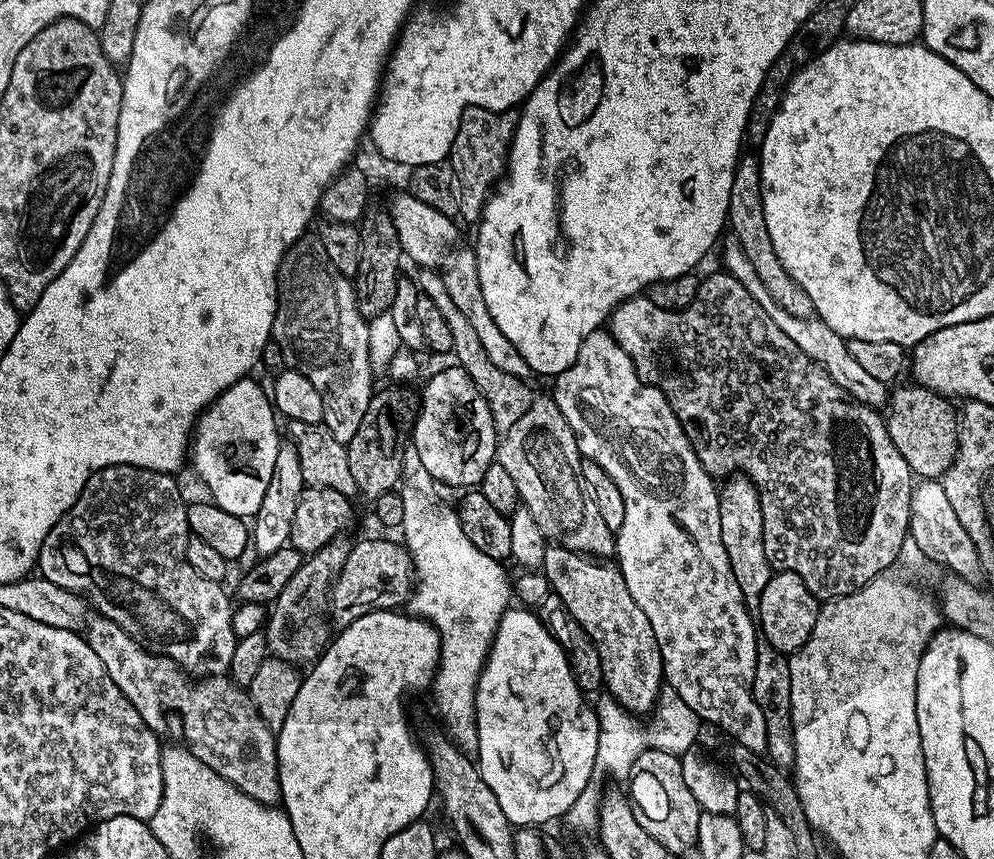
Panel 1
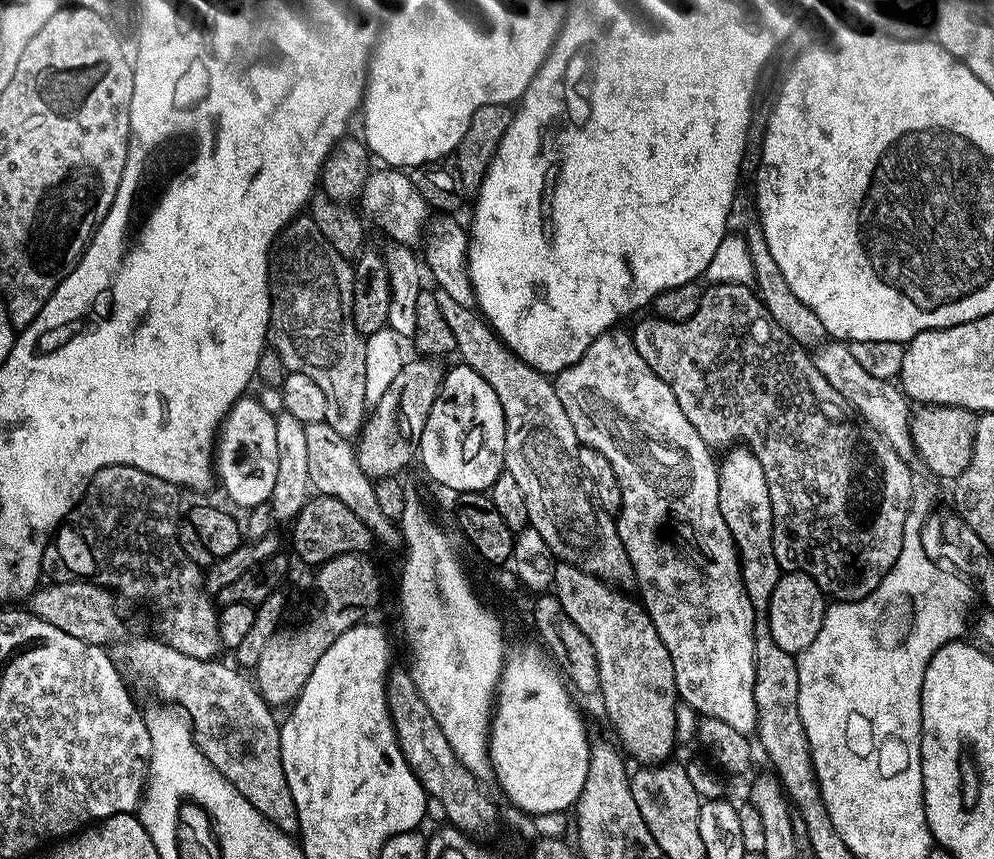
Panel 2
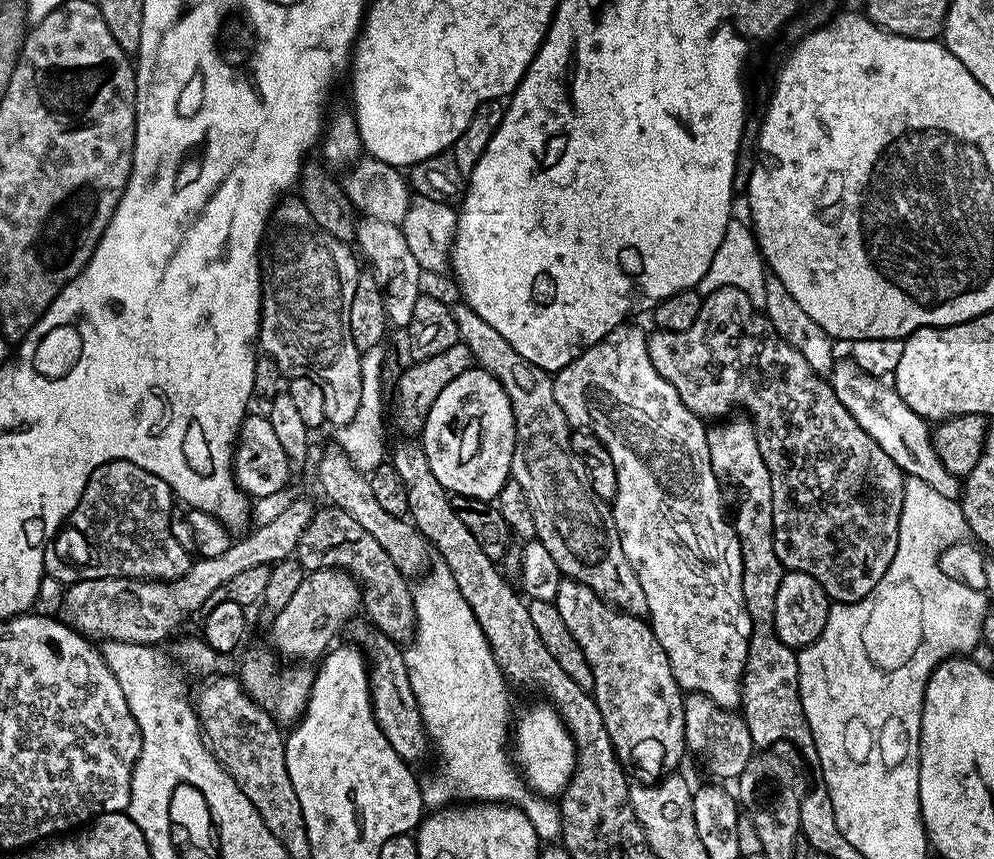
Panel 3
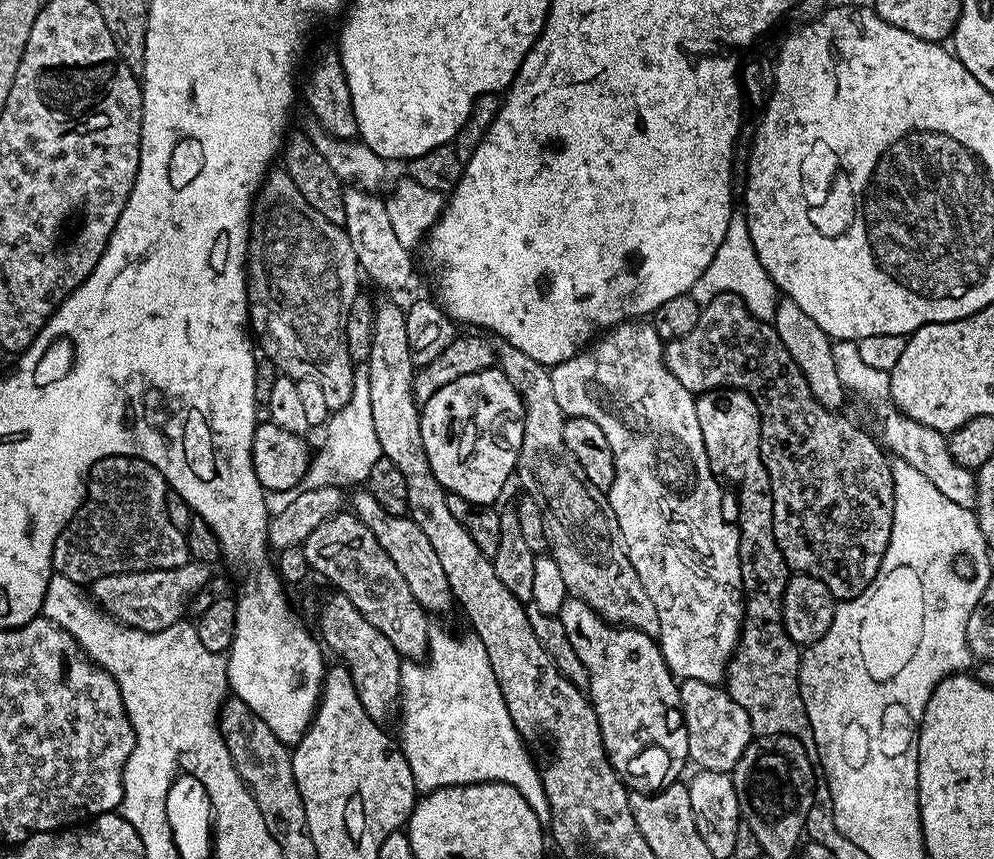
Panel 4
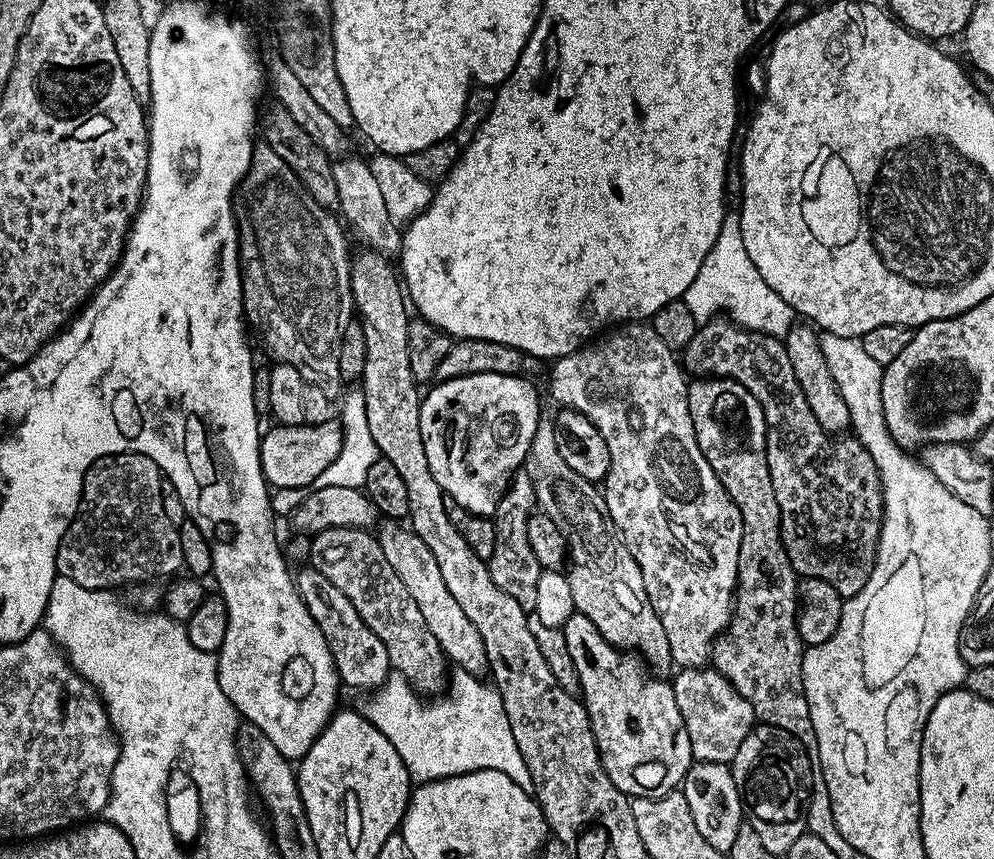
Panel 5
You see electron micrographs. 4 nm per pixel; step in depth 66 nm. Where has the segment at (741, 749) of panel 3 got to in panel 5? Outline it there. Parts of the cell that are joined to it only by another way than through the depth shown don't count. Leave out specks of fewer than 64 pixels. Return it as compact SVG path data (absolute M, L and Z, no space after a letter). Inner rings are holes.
M711 666L703 668L680 668L677 671L676 680L671 681L674 690L674 698L678 702L678 710L682 714L682 722L686 726L686 734L690 734L690 750L693 761L696 762L718 762L728 764L738 754L738 746L746 742L746 734L750 734L757 723L754 710L738 690L721 672Z

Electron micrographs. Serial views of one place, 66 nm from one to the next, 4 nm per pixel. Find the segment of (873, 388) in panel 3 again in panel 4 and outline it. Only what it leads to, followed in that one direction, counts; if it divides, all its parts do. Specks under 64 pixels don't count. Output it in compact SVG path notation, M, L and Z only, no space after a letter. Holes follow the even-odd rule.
M889 410L880 424L878 436L883 447L895 459L906 461L910 466L921 471L926 478L930 478L930 482L934 482L934 487L942 494L946 494L950 502L958 502L958 506L969 510L975 509L976 477L973 469L954 462L954 454L950 454L948 436L945 433L934 430L930 426L922 426L920 422L914 422L901 412Z

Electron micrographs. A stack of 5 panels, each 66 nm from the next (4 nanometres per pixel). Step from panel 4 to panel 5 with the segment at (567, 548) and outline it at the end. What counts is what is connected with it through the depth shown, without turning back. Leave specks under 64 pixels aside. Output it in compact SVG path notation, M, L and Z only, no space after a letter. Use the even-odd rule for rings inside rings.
M541 419L534 440L530 442L526 471L536 491L536 504L556 523L558 530L562 530L564 541L568 544L570 567L566 575L570 582L570 590L574 594L576 611L586 614L586 618L590 618L590 622L594 622L601 634L617 648L635 650L653 665L660 664L663 660L667 661L670 642L666 642L666 630L662 630L660 614L648 601L646 586L642 582L642 570L638 570L638 562L634 562L630 550L617 533L610 518L610 510L604 501L603 491L593 481L582 478L582 474L574 474L574 470L566 466L562 454L558 454L558 442L554 439L551 419Z

